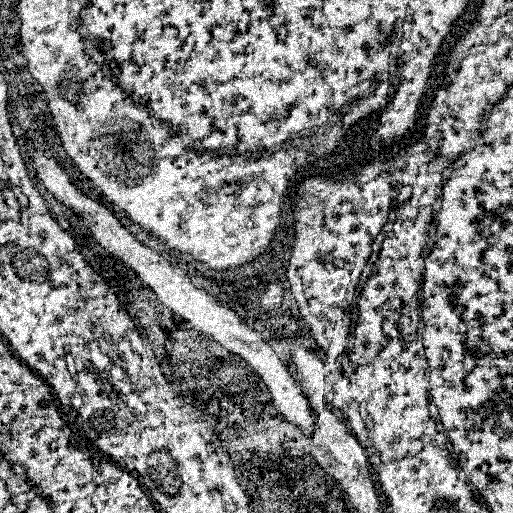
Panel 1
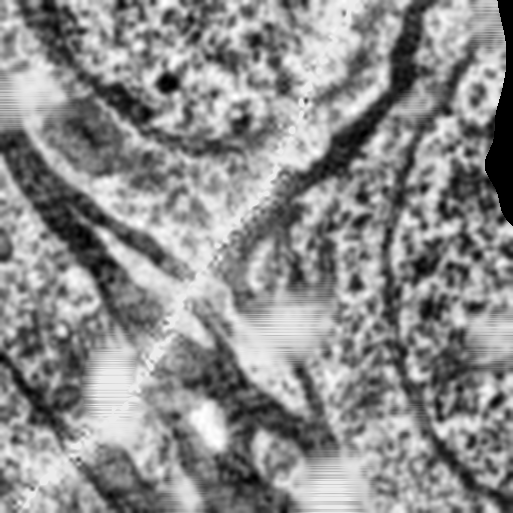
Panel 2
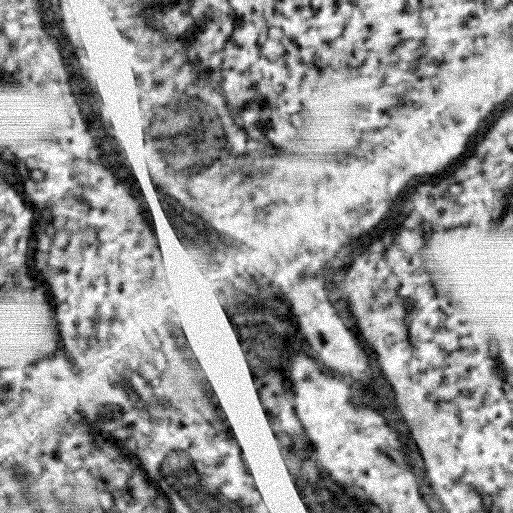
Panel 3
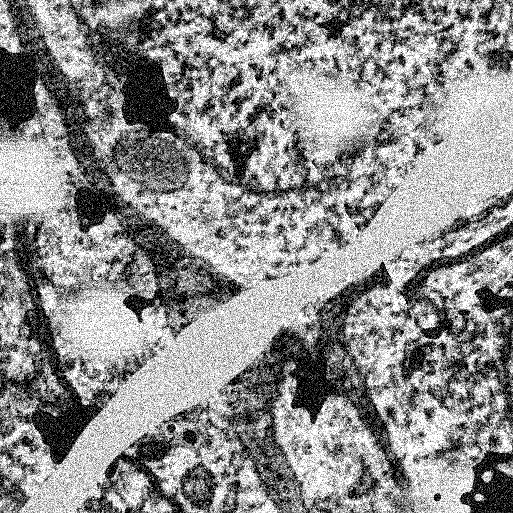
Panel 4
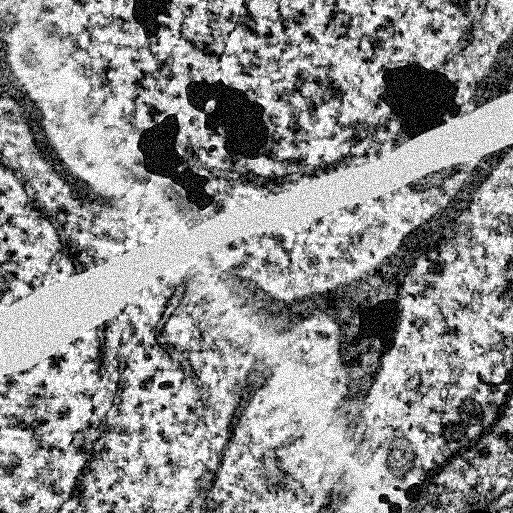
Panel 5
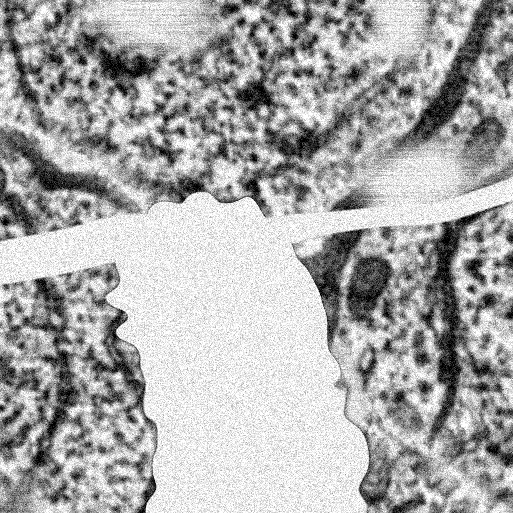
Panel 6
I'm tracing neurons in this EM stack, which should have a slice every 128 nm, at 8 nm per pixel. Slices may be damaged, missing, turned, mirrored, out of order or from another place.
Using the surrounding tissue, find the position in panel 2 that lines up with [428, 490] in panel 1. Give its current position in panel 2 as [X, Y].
[393, 445]

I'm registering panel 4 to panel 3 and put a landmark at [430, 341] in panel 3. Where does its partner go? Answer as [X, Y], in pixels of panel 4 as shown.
[424, 380]

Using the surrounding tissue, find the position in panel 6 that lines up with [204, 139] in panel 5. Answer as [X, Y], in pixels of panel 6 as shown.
[158, 154]

